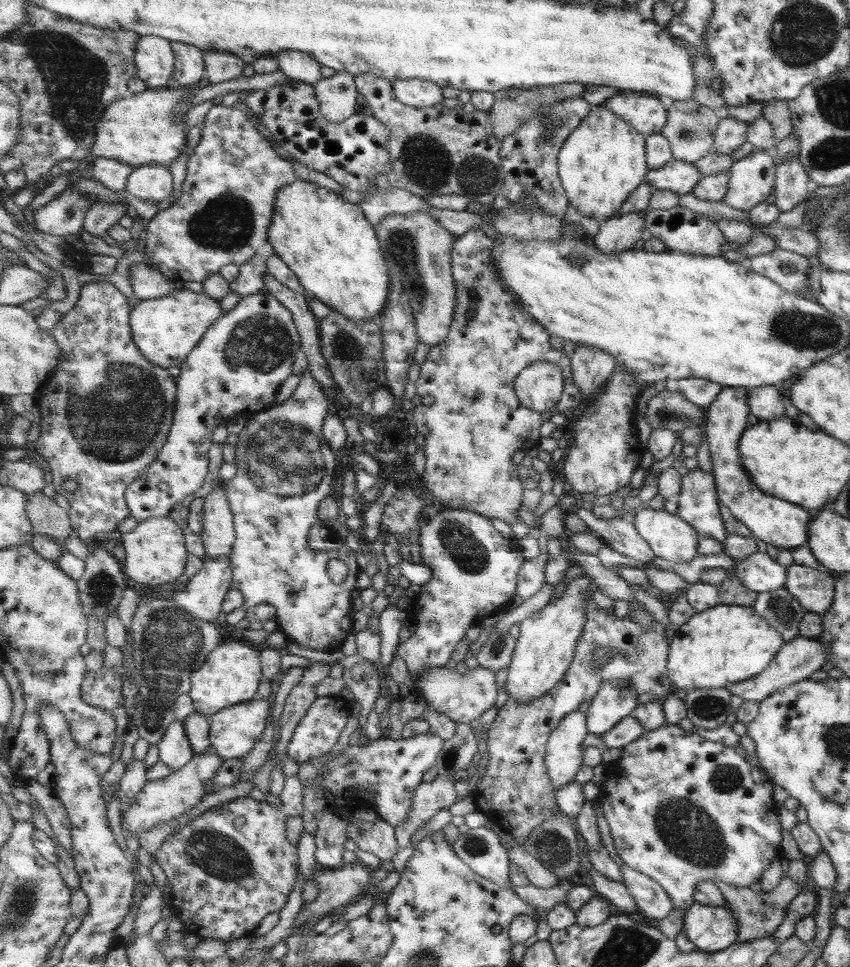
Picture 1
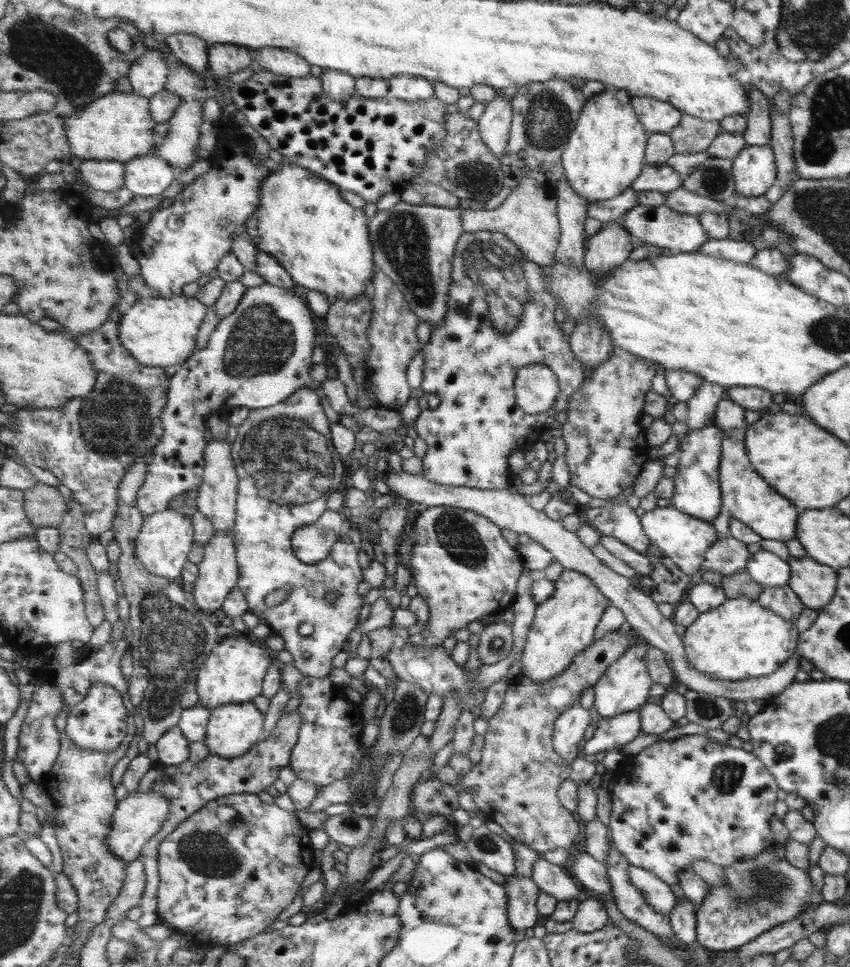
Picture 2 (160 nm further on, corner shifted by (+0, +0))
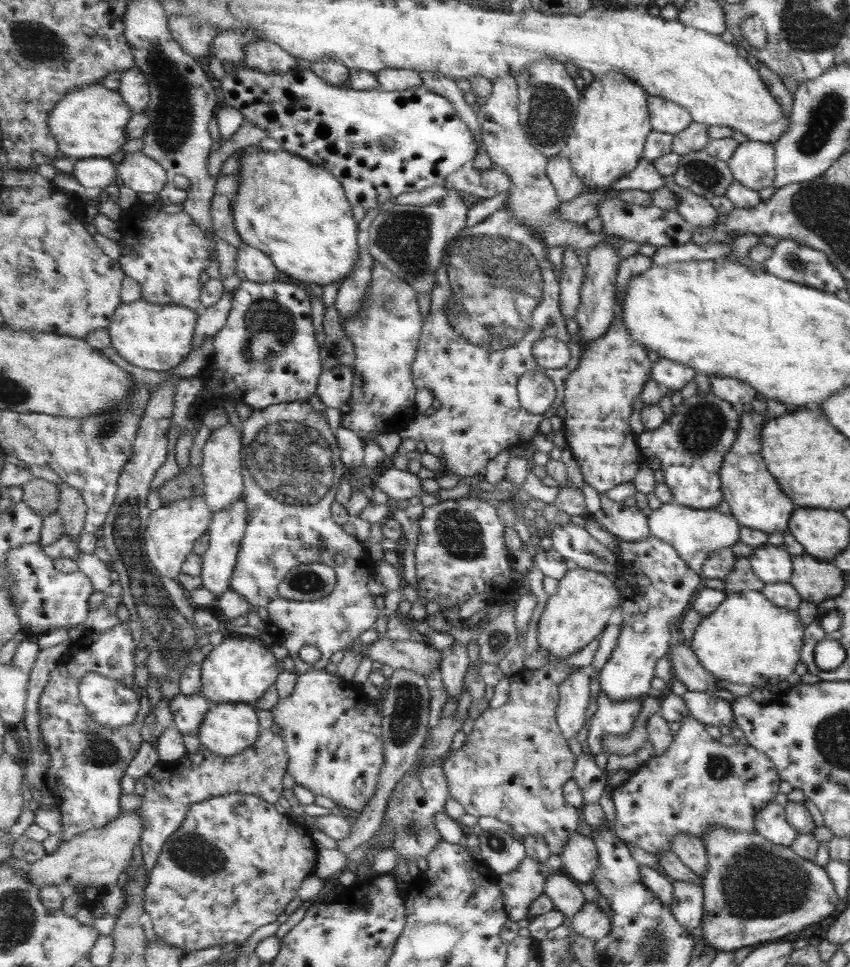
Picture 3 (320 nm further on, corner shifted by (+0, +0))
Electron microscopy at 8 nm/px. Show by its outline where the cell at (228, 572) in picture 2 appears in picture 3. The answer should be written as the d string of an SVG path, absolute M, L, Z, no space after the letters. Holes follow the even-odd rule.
M243 494L233 502L233 506L229 506L229 510L221 510L212 518L209 529L210 546L203 556L203 568L201 578L203 587L216 596L215 602L225 592L229 592L232 586L233 576L236 573L236 565L239 559L241 542L247 531L247 504Z

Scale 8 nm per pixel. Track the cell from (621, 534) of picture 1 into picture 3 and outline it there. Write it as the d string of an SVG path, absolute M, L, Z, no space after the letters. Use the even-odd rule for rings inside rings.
M607 494L601 498L600 510L591 515L592 519L603 528L611 532L615 537L625 542L645 542L647 538L652 537L652 530L649 527L648 516L637 507L624 506L621 499L613 500Z

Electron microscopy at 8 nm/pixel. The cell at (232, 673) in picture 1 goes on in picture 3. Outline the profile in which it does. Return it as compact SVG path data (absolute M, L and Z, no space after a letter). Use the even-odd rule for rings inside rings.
M238 630L238 634L223 638L222 643L214 647L202 666L202 695L211 703L234 702L255 704L273 685L281 673L280 661L273 656L271 648L263 645L248 630Z

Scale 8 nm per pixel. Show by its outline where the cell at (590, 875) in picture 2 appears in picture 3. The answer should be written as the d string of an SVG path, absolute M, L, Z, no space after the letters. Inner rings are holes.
M573 833L561 854L563 867L577 882L591 883L599 868L600 858L596 842L580 833Z

